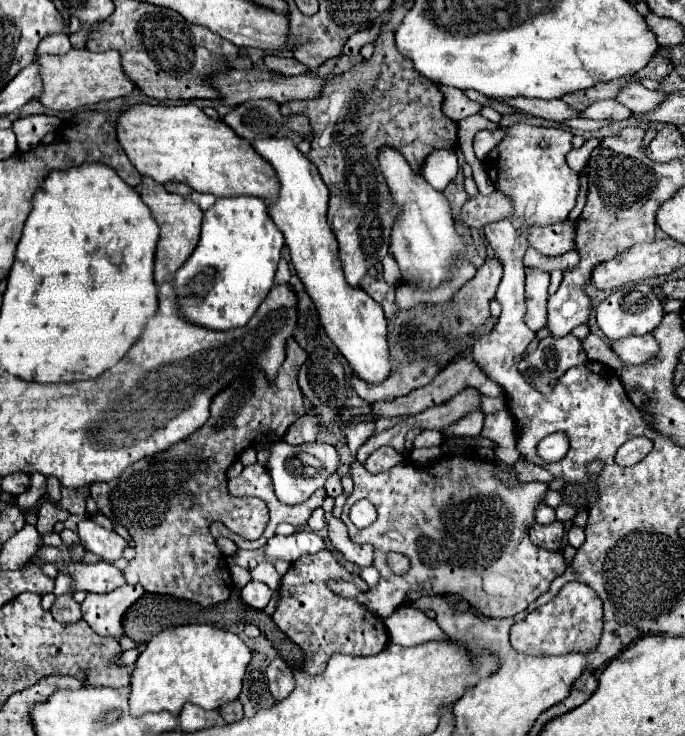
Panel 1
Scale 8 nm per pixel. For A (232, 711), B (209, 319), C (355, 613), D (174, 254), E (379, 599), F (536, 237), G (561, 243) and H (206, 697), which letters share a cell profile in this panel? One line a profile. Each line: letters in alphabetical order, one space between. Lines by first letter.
A
B
C
D
E
F G
H

